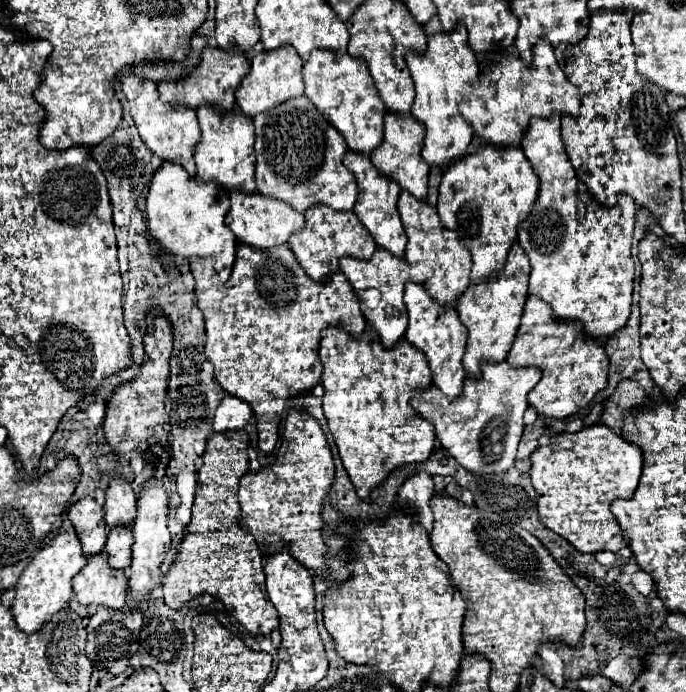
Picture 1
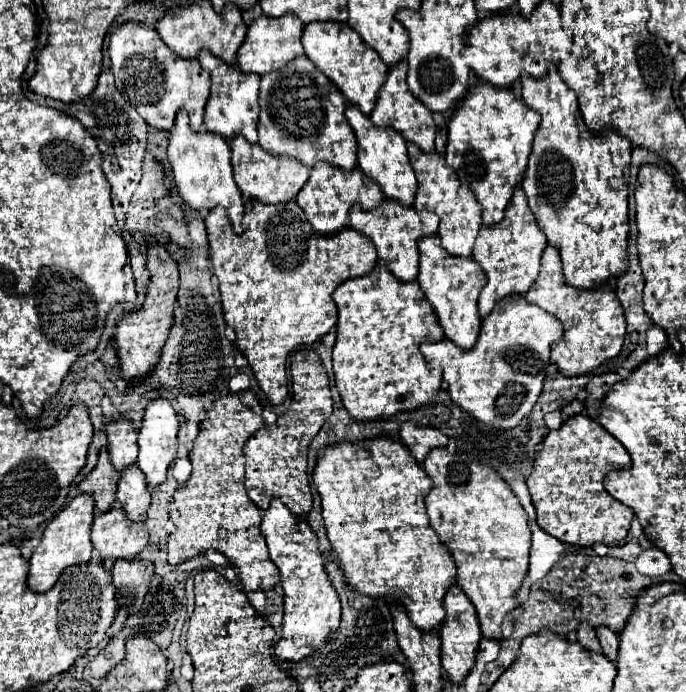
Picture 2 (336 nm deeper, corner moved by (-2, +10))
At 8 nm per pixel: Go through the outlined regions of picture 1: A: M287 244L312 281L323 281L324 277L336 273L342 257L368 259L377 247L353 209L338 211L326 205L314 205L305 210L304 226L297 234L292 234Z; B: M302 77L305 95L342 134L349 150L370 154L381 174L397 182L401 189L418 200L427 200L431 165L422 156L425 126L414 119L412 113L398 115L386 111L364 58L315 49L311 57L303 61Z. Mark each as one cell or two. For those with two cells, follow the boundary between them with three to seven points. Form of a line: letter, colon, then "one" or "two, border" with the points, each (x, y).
A: one
B: two, border (387, 112), (383, 117), (381, 142), (370, 154)

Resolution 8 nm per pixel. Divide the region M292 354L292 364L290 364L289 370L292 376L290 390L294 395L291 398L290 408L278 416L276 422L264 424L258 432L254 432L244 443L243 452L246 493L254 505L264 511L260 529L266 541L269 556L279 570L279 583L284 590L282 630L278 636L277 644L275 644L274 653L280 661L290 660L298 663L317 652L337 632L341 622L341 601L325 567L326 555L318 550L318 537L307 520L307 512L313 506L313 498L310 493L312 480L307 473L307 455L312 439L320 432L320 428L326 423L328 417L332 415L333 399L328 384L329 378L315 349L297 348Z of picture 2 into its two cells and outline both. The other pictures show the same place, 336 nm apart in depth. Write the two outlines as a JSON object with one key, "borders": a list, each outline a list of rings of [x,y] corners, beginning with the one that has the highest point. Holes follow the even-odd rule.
{"borders":[[[[297,348],[291,358],[291,389],[293,392],[290,408],[276,422],[264,424],[244,443],[246,493],[254,505],[266,511],[273,498],[279,498],[290,511],[307,517],[313,506],[310,493],[311,476],[307,473],[307,455],[310,443],[320,432],[322,425],[332,415],[333,399],[325,366],[315,349]]],[[[273,498],[263,513],[260,529],[266,541],[269,556],[279,570],[279,583],[284,590],[282,630],[278,636],[277,644],[275,644],[274,653],[280,661],[290,660],[298,663],[298,661],[305,660],[306,657],[317,652],[337,632],[341,622],[340,597],[336,593],[336,587],[330,581],[325,567],[326,555],[318,550],[318,537],[310,526],[307,517],[292,513],[279,498]]]]}

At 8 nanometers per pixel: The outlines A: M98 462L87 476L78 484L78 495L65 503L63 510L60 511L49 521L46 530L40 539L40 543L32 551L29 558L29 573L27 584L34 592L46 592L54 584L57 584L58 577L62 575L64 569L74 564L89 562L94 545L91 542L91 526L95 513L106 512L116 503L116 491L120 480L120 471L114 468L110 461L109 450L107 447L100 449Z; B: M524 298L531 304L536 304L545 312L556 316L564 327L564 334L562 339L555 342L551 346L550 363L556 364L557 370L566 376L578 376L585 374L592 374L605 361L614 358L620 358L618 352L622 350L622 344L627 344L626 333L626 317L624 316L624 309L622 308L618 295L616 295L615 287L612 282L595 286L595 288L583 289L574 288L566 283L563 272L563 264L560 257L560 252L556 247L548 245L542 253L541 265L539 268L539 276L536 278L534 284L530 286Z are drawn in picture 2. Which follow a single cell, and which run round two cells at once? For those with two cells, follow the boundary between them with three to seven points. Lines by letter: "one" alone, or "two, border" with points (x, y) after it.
A: two, border (79, 493), (85, 491), (94, 498), (94, 509), (96, 511)
B: one

